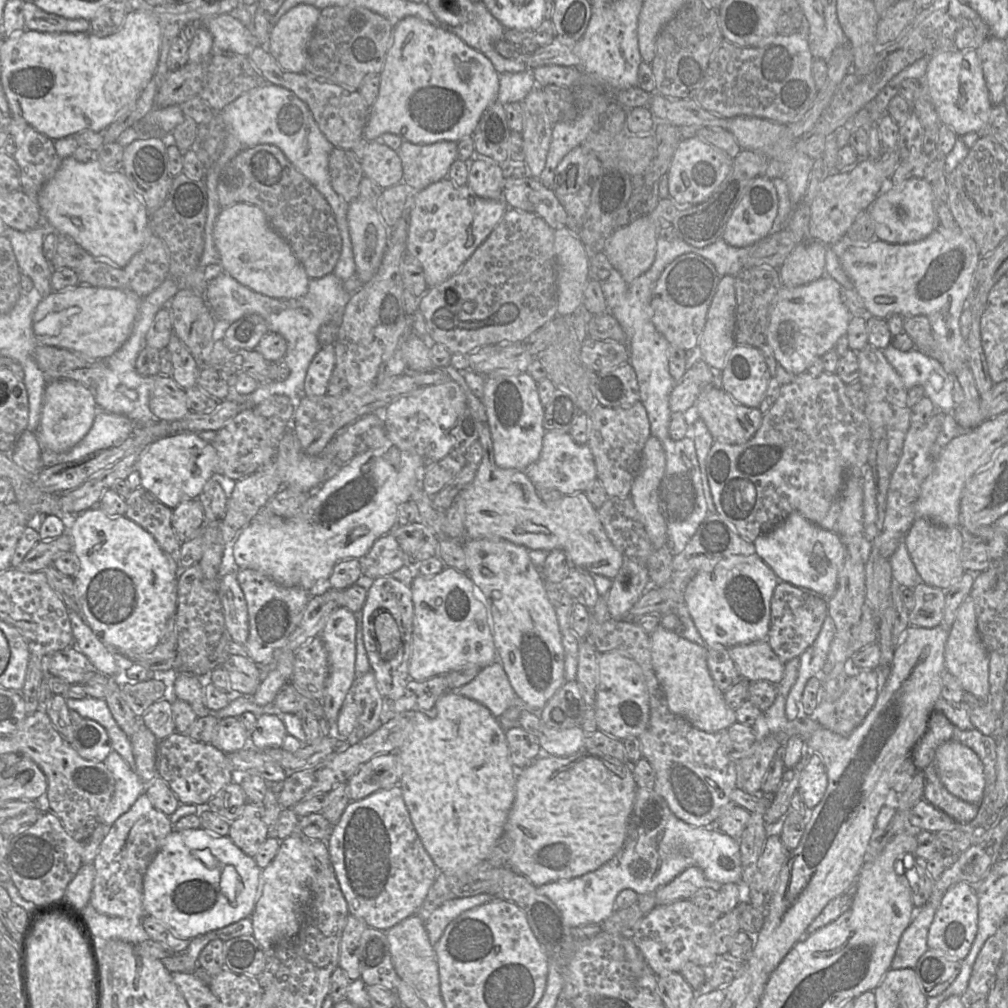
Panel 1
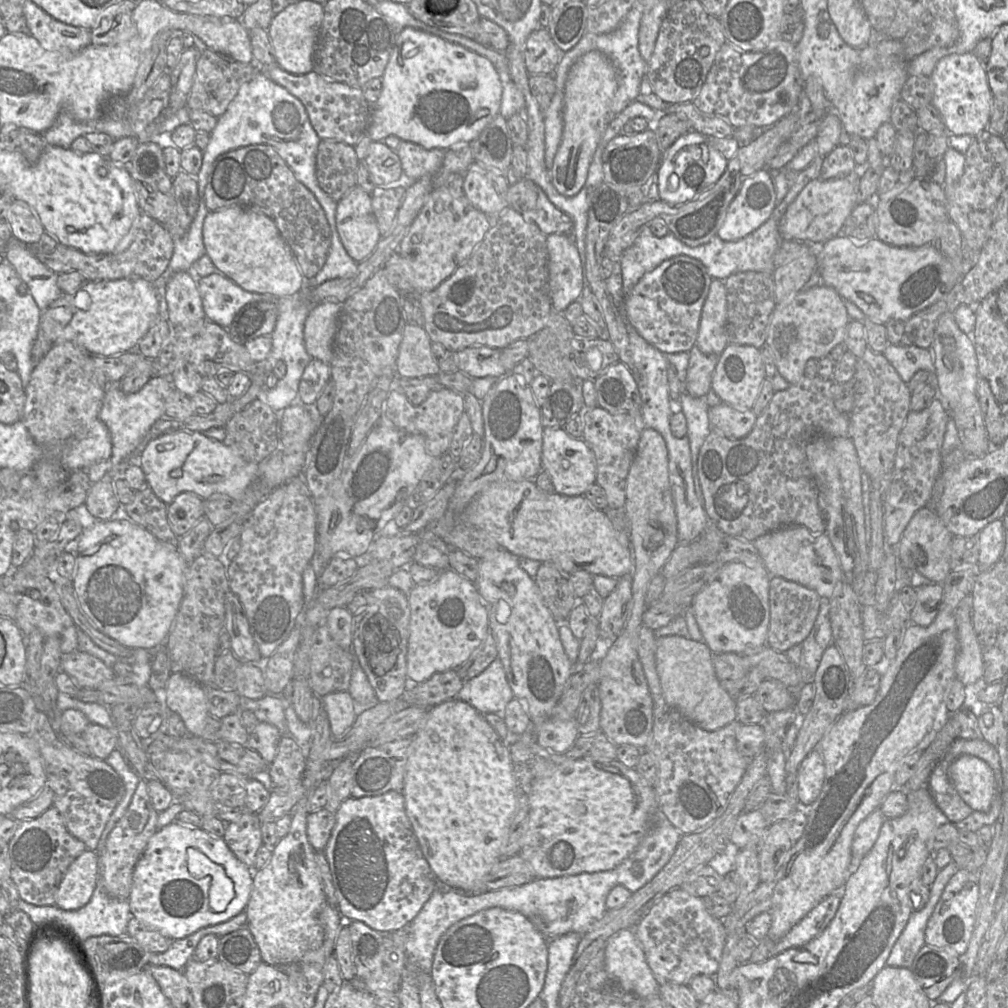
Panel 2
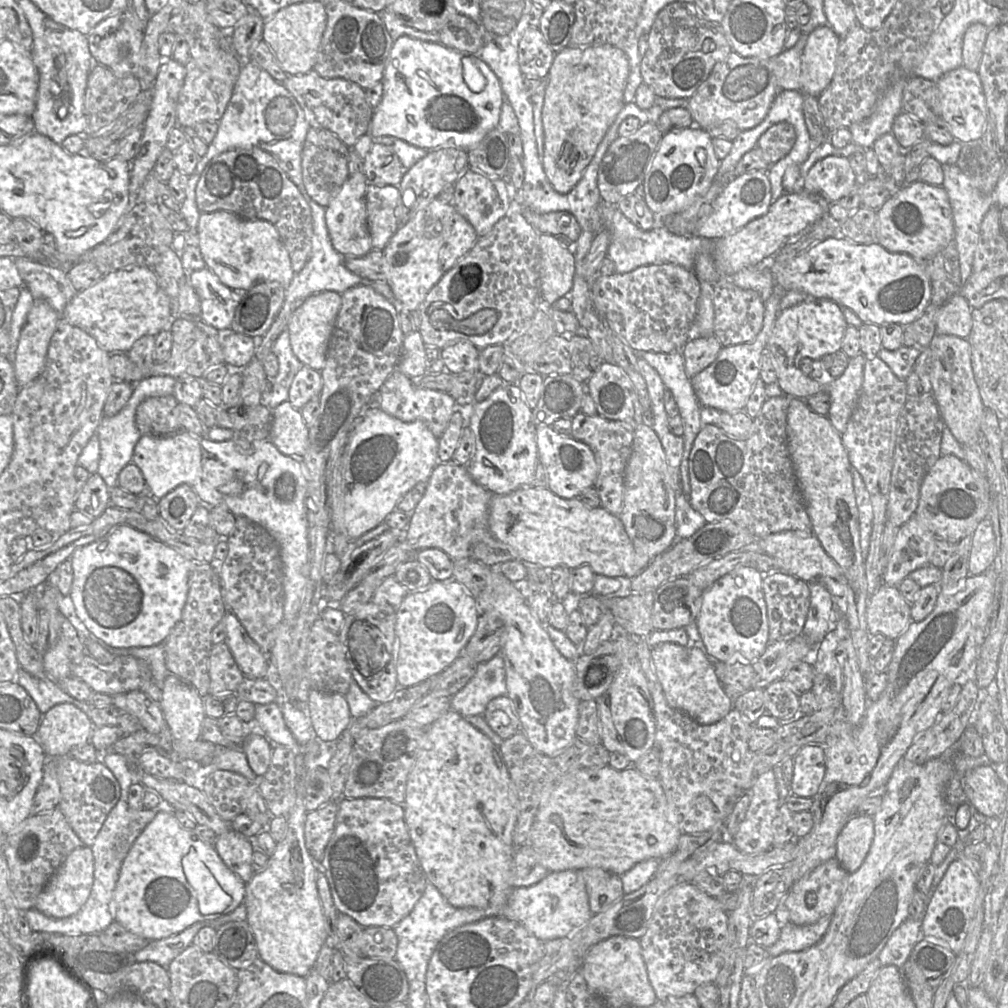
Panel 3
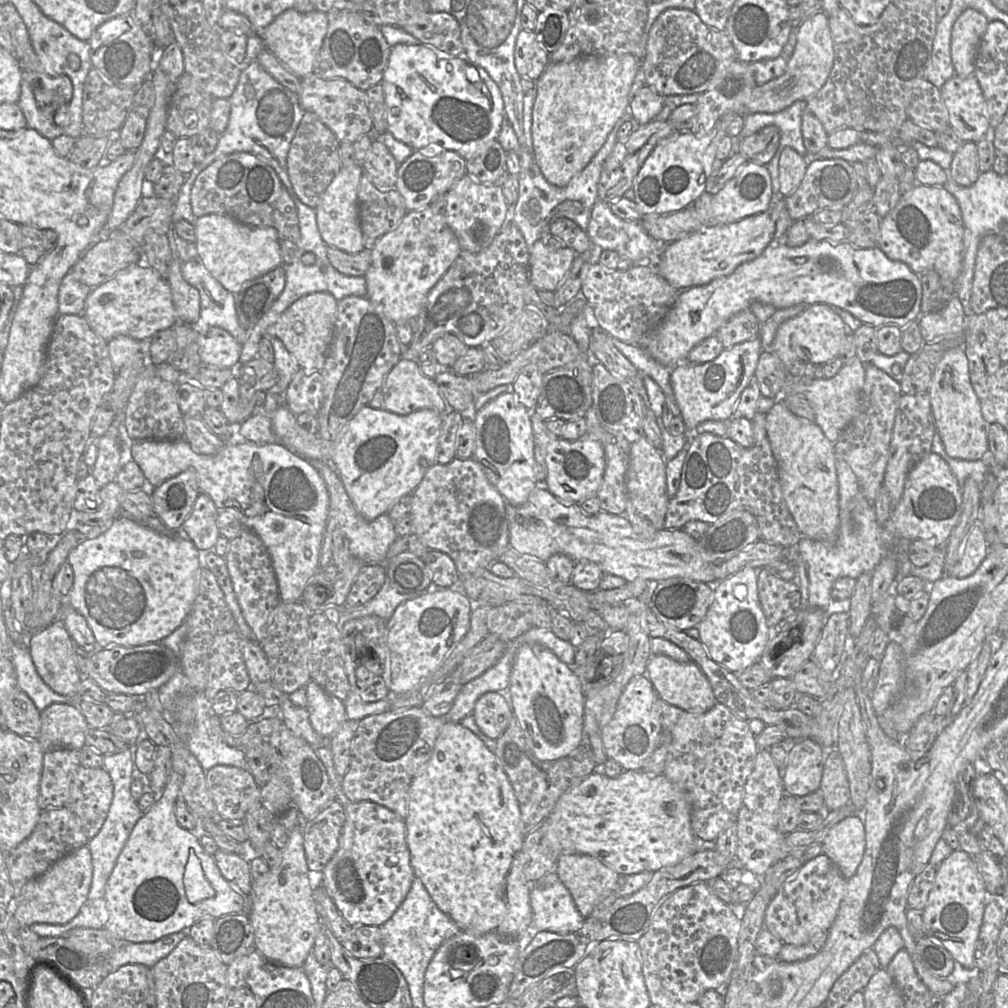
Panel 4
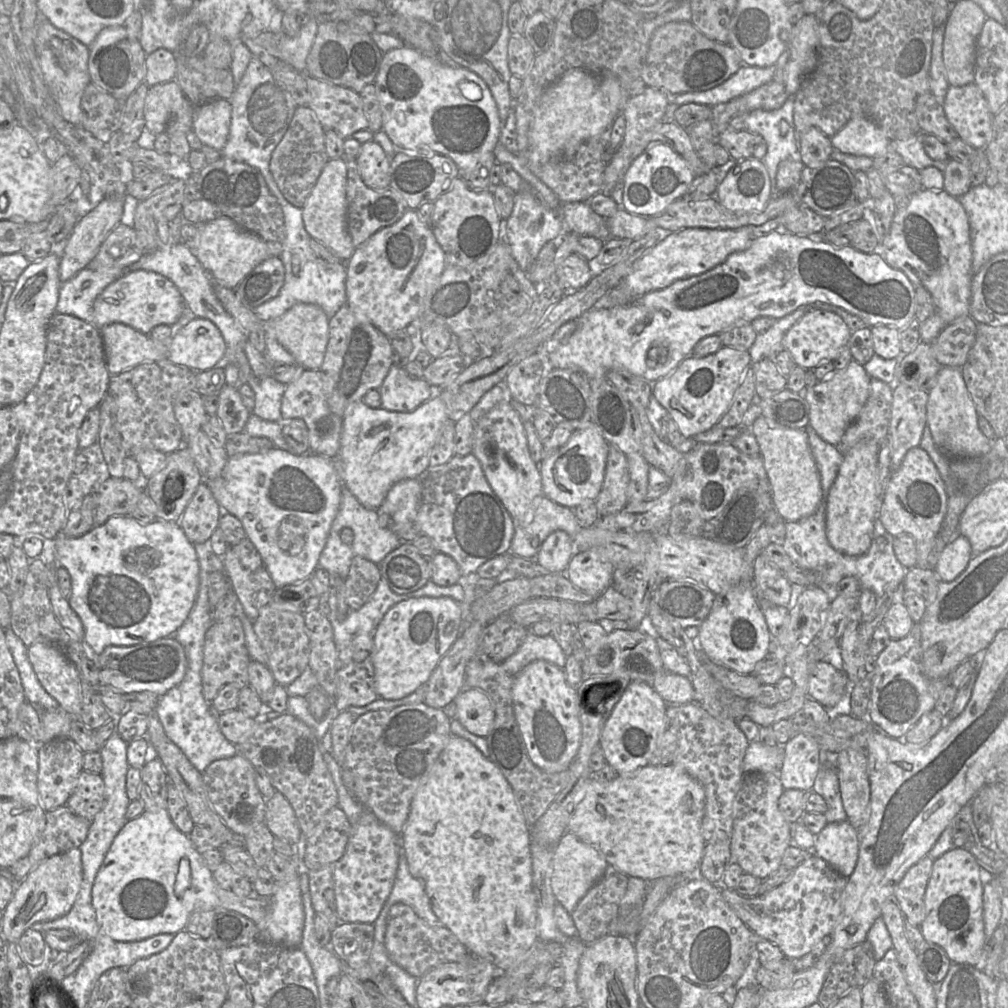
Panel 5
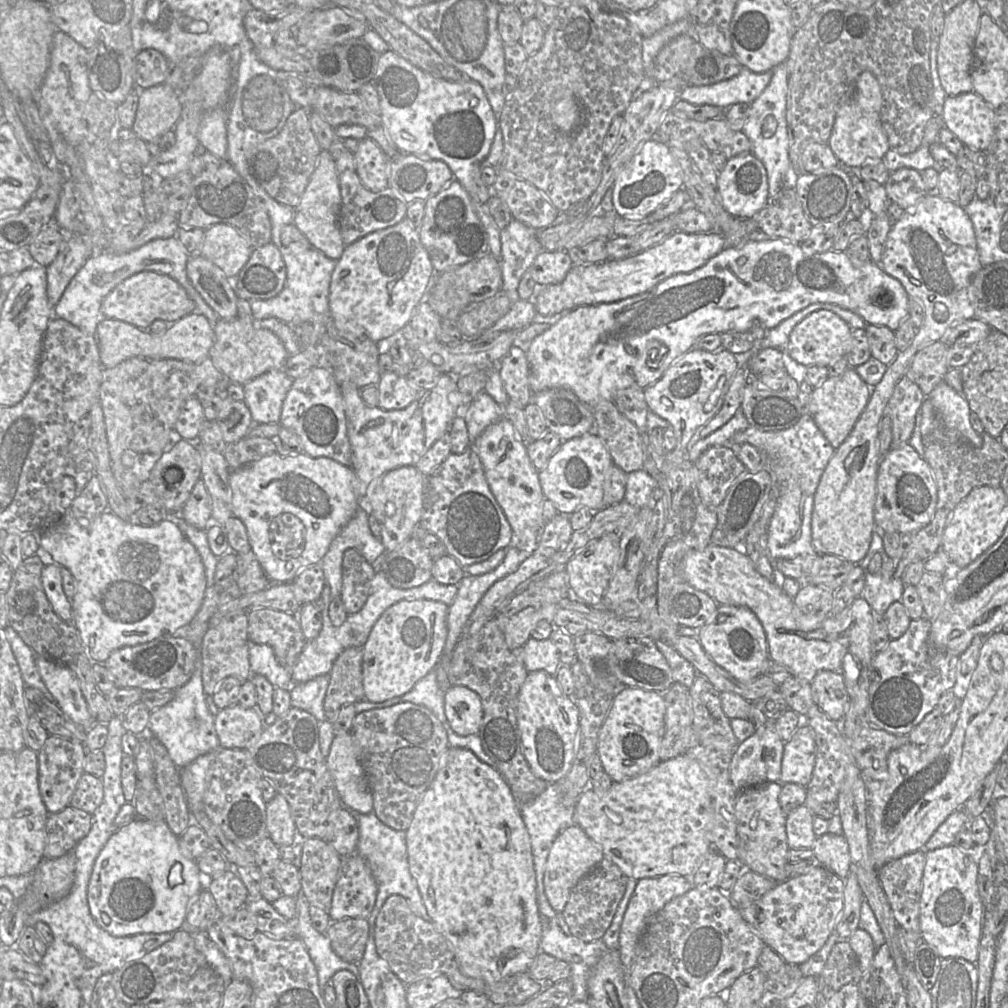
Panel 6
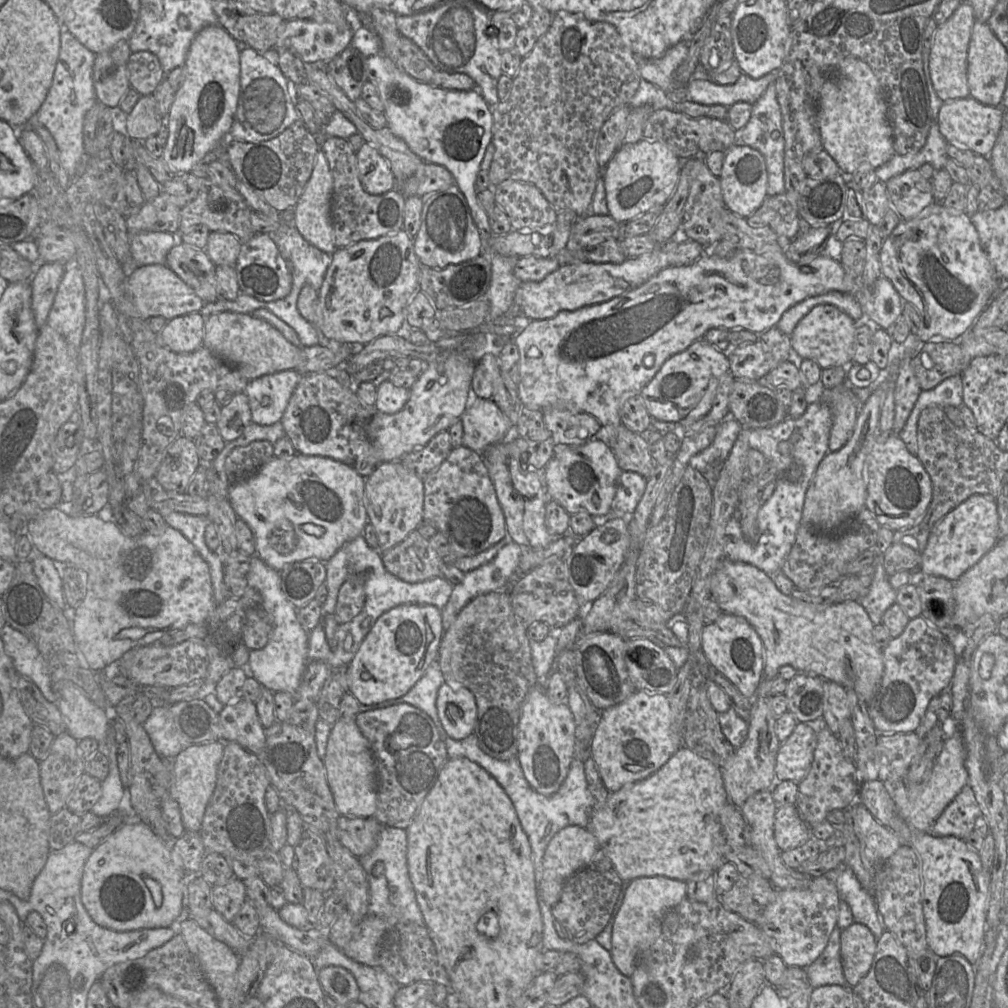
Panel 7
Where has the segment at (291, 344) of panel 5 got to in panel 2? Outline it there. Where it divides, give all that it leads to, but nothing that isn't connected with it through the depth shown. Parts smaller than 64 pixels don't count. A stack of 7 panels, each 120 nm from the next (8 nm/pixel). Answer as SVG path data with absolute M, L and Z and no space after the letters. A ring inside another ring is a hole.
M325 301L309 312L304 325L304 344L312 359L331 362L341 307L339 303Z

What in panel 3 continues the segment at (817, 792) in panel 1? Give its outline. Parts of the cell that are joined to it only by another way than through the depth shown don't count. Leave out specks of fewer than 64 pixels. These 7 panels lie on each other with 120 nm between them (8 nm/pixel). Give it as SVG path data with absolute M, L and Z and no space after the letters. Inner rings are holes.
M805 745L793 757L793 777L790 794L813 798L825 775L824 748Z

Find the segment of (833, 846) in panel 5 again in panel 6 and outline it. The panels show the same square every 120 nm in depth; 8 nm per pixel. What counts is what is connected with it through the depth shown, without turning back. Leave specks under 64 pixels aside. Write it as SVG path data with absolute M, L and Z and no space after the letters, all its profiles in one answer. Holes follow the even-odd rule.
M826 833L817 837L812 850L813 859L845 881L850 873L851 857L844 835Z

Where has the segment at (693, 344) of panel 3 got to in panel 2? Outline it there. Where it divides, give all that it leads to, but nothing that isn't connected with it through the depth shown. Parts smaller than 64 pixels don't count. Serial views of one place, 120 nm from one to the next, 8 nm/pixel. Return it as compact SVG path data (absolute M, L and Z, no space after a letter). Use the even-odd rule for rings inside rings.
M696 345L689 354L685 391L693 397L702 398L711 389L712 375L719 356L704 354Z

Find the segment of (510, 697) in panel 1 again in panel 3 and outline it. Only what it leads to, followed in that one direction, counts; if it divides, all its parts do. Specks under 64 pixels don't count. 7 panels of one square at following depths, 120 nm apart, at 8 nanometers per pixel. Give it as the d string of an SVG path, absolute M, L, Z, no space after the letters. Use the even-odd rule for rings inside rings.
M501 648L489 661L479 663L467 685L451 697L451 709L463 717L483 715L488 703L507 694Z

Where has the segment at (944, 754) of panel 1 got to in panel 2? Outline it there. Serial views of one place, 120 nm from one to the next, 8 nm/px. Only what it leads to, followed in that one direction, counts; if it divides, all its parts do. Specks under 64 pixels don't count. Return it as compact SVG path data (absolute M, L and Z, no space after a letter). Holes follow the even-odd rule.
M962 755L948 768L948 777L960 797L973 811L990 809L997 784L990 766L972 755Z

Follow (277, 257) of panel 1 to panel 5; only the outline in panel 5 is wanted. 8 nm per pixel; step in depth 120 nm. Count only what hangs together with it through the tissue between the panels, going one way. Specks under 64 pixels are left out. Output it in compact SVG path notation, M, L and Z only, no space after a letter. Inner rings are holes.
M218 217L196 226L199 245L194 251L195 256L216 284L236 289L259 263L270 257L267 245L260 236L241 228L228 217Z

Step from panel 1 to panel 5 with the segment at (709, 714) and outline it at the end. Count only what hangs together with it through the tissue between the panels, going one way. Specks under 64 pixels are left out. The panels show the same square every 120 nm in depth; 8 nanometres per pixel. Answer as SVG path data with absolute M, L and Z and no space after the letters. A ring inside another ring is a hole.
M664 671L654 680L653 689L667 705L682 705L694 700L690 678Z

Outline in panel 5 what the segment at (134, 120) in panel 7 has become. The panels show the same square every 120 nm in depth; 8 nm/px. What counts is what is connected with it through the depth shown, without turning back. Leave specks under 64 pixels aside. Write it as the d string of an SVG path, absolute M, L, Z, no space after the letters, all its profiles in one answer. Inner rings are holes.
M174 80L149 87L144 105L145 128L154 138L164 132L168 120L184 103L184 94Z

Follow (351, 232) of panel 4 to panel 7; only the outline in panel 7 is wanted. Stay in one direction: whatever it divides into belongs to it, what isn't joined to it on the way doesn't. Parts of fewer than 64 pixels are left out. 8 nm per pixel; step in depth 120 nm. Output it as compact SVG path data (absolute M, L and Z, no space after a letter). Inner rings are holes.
M321 149L316 154L315 164L310 179L294 208L294 226L307 242L330 255L337 249L334 241L331 218L333 186L333 176L325 153Z

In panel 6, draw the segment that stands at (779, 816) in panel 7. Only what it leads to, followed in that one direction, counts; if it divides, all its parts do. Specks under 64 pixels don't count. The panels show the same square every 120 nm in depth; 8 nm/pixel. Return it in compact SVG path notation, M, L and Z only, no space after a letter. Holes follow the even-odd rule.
M804 805L786 815L787 844L790 849L811 848L816 840L814 814Z

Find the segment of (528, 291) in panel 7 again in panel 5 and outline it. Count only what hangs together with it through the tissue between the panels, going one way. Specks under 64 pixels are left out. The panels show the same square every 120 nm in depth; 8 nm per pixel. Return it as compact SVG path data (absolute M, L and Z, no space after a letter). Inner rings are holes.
M748 226L736 229L691 227L669 233L639 258L617 286L630 289L631 297L661 290L673 282L702 274L722 263L729 254L747 249L753 239Z

